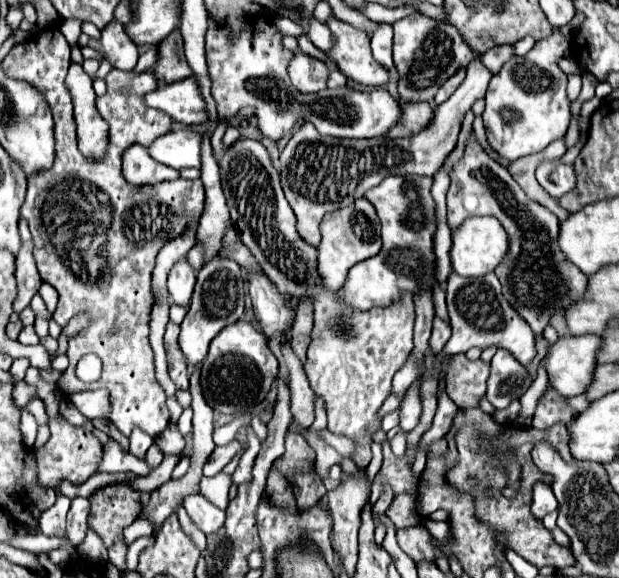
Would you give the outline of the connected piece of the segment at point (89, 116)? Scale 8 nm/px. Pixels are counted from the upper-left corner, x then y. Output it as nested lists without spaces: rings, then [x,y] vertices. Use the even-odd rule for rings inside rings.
[[[70,64],[66,86],[74,100],[74,118],[76,118],[76,138],[78,150],[90,158],[100,160],[106,156],[108,146],[108,126],[106,120],[100,118],[94,106],[94,90],[90,76],[82,70],[82,64]]]

